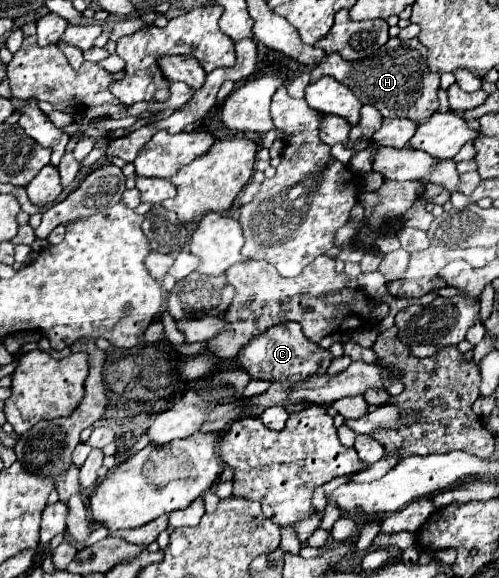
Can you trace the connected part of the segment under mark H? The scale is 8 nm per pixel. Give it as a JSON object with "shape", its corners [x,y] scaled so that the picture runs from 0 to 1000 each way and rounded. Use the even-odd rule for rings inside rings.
{"shape":[[[782,66],[774,80],[762,87],[758,97],[741,97],[729,104],[697,107],[677,93],[653,97],[629,121],[625,121],[625,138],[641,138],[645,131],[665,131],[677,142],[713,152],[713,170],[725,180],[749,180],[766,190],[766,204],[822,204],[830,211],[842,211],[854,201],[866,201],[878,190],[878,170],[874,156],[882,149],[882,128],[862,125],[854,111],[858,83],[838,69],[802,69],[802,66]]]}

